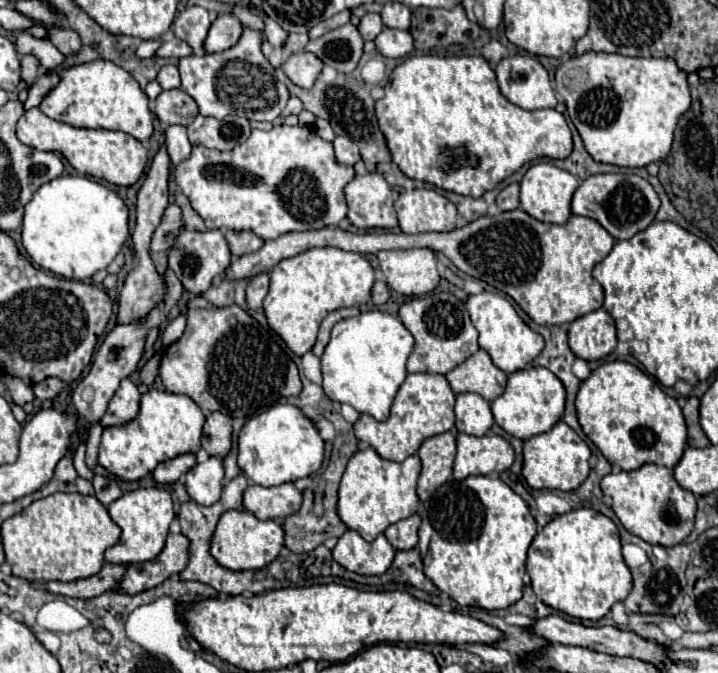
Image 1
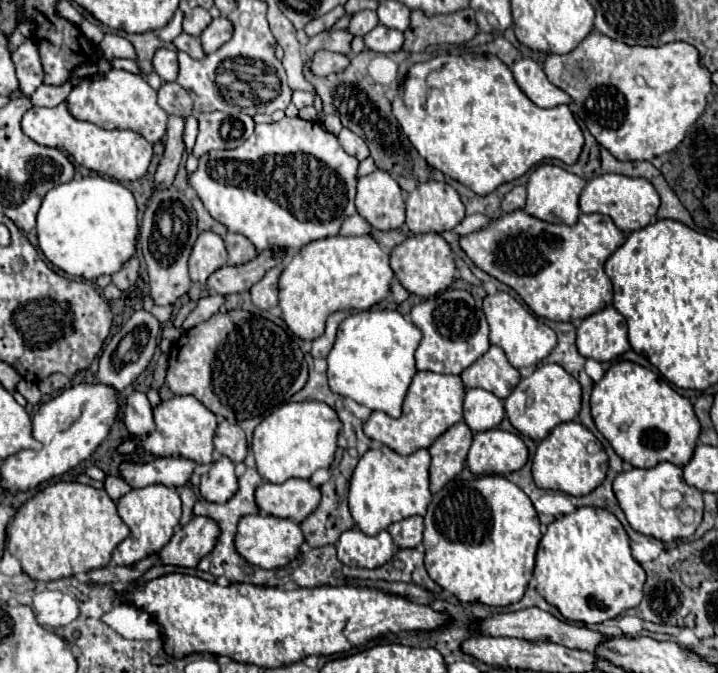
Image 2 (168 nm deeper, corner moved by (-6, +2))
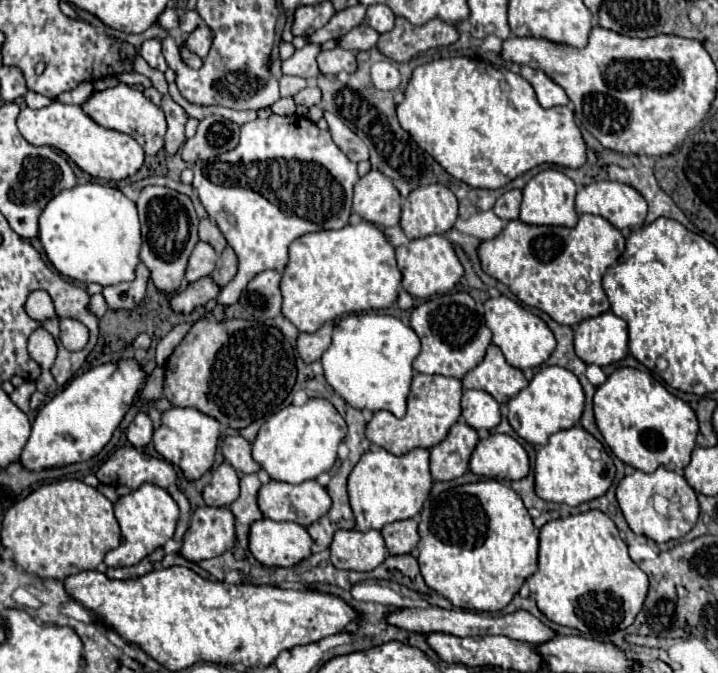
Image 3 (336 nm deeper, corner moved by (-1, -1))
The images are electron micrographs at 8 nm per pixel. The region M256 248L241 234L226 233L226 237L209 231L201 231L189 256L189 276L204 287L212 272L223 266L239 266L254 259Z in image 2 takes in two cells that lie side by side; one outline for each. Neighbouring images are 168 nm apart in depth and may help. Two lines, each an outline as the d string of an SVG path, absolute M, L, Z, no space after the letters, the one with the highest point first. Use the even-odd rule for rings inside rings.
M201 231L189 256L189 276L204 287L212 272L227 265L227 251L223 237L209 231Z
M226 233L223 237L226 245L227 265L239 266L250 262L257 255L252 242L241 234Z

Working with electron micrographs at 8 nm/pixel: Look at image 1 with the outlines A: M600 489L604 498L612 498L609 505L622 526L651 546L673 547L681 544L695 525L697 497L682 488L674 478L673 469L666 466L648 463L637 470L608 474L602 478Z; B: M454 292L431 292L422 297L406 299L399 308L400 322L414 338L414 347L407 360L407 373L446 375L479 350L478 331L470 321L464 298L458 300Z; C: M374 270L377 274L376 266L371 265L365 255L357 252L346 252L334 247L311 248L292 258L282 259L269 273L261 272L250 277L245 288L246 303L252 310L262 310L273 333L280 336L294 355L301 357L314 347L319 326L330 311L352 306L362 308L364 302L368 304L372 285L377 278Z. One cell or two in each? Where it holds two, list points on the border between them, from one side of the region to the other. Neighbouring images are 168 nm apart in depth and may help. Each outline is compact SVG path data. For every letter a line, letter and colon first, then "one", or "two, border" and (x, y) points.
A: one
B: one
C: two, border (269, 273), (268, 290), (262, 300), (263, 310)

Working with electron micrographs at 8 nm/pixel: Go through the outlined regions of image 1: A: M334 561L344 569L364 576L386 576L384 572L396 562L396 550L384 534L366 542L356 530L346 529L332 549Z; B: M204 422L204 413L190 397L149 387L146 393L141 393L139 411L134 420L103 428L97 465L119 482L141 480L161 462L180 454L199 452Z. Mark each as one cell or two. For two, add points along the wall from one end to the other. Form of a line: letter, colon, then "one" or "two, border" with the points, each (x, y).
A: one
B: one

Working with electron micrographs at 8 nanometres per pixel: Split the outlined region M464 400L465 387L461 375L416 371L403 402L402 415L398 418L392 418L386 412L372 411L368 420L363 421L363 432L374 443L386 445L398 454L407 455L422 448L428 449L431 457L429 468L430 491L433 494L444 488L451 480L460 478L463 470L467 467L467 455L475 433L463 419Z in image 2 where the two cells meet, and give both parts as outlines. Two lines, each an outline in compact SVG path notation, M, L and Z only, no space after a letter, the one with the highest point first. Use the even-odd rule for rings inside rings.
M416 371L412 377L412 383L408 387L403 402L402 415L392 418L382 411L372 411L368 420L363 421L363 432L376 444L386 445L398 454L413 454L416 450L430 448L430 445L442 436L448 428L463 420L463 402L465 400L465 387L461 375L440 374L430 371Z
M463 419L448 428L427 448L431 457L429 479L432 494L444 488L451 480L462 476L474 436L475 433Z

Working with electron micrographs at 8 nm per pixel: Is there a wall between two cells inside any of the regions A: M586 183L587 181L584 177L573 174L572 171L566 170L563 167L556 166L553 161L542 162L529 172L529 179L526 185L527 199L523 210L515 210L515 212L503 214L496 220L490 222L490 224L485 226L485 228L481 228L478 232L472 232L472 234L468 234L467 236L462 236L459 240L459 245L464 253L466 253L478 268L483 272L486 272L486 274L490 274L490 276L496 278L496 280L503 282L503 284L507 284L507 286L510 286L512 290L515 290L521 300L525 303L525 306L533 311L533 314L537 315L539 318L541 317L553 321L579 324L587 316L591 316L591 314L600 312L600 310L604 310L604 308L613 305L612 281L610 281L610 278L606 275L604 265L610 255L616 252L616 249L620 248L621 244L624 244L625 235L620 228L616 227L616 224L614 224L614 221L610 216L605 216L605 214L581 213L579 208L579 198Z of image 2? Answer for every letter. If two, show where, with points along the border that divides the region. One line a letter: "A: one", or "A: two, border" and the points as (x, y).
A: two, border (523, 209), (531, 215), (551, 223), (573, 224), (581, 213)

